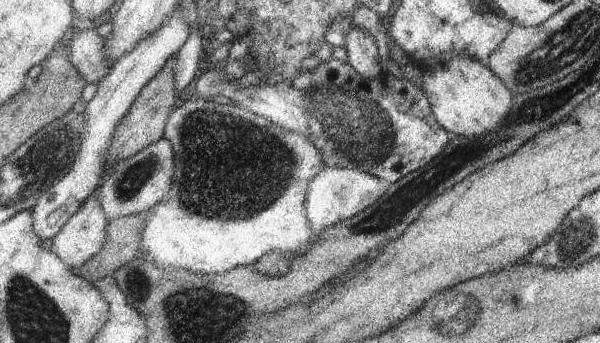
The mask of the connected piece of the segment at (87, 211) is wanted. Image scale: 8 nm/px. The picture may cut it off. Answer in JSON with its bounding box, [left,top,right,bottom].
[50,196,109,269]

